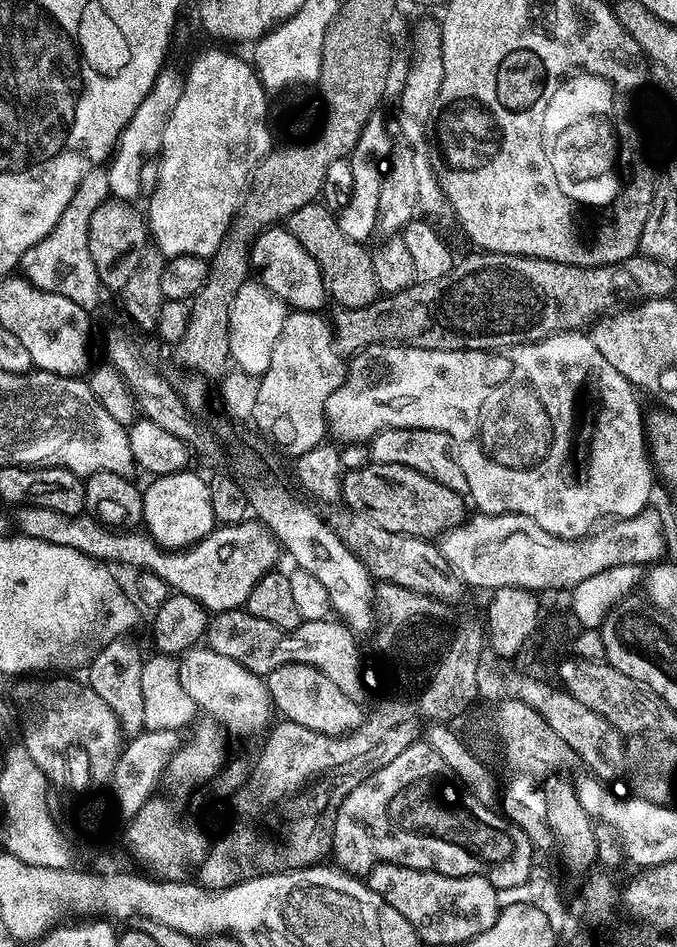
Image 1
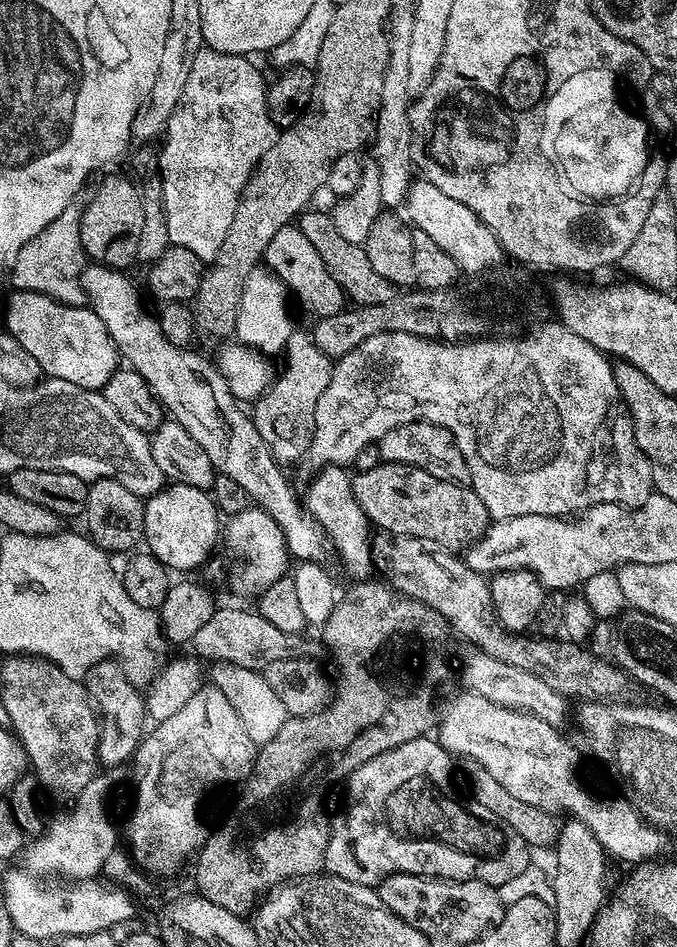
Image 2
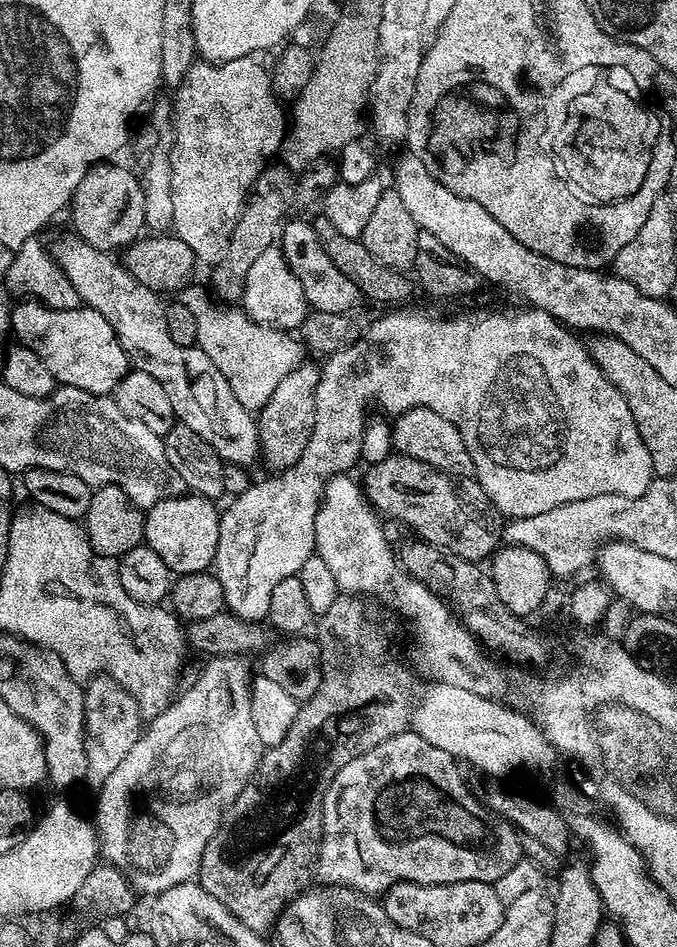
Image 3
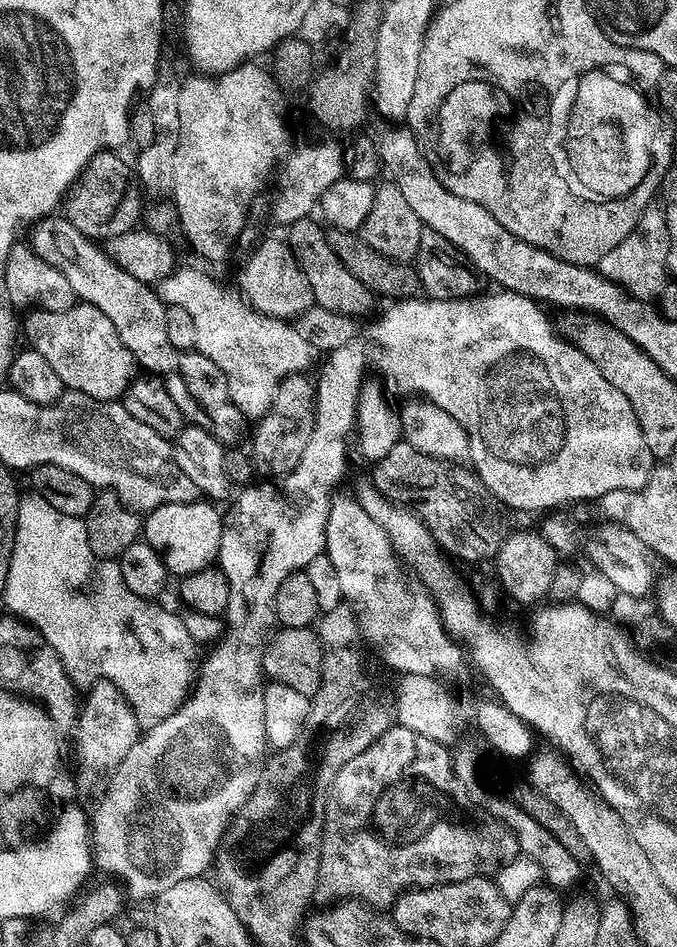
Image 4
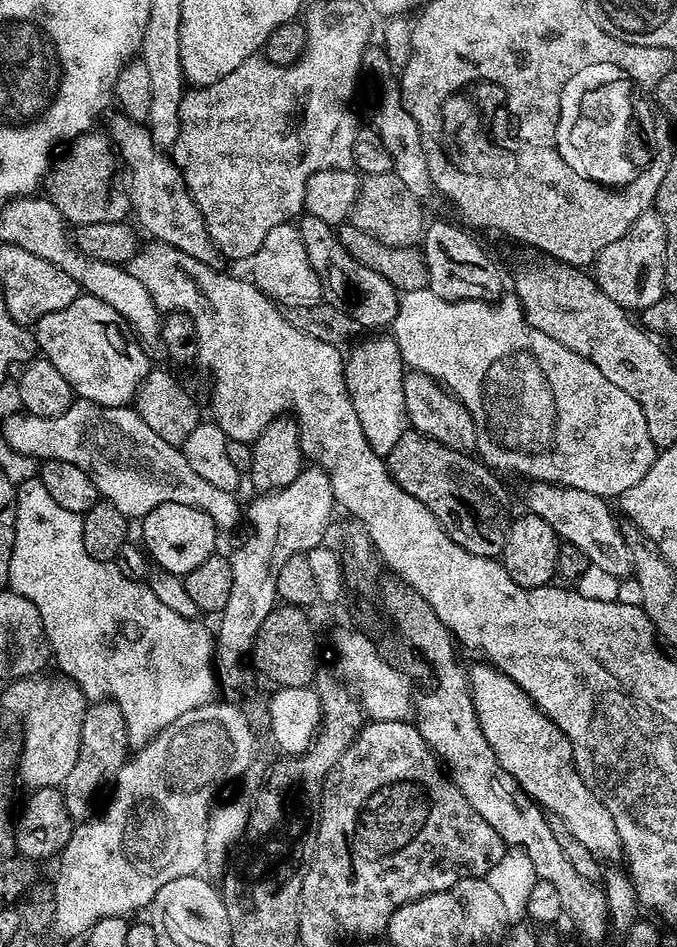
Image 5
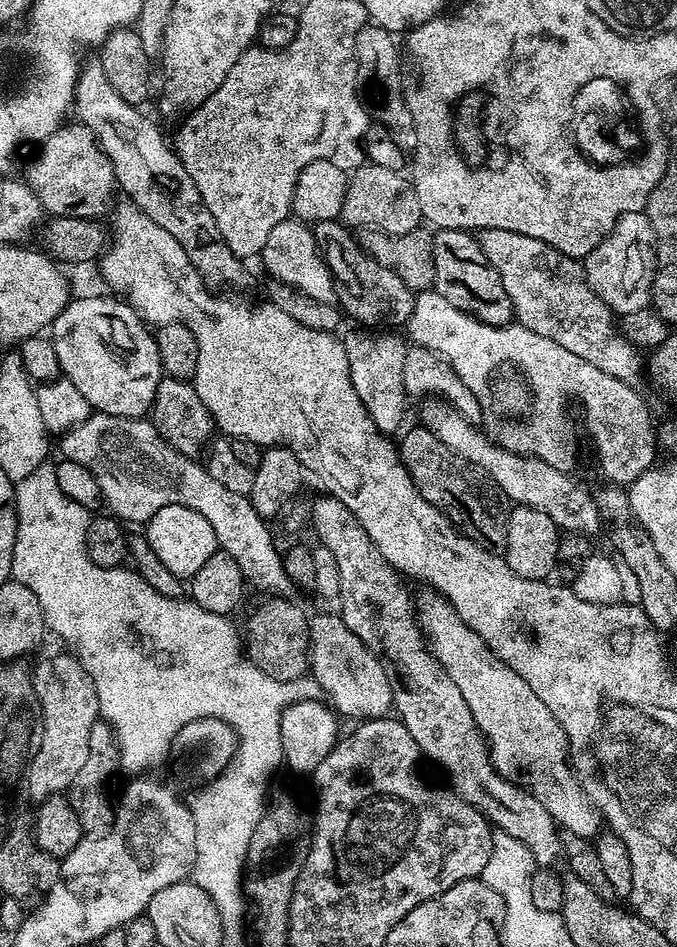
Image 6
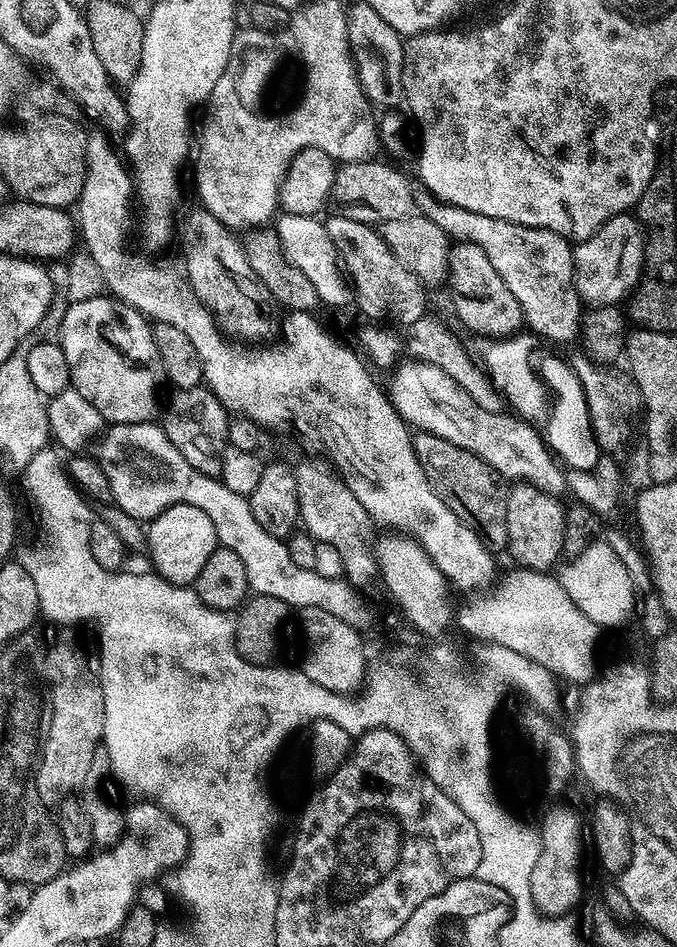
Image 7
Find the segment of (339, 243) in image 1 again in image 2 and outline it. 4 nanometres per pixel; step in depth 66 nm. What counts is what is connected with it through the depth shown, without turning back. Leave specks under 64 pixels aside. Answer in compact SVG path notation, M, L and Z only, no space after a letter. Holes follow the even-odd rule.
M305 210L300 213L298 227L313 244L314 250L318 250L322 262L326 262L326 270L334 274L334 280L342 286L345 297L356 306L378 306L378 302L390 302L390 298L396 296L397 289L386 278L382 278L382 274L374 271L370 258L366 258L366 250L363 246L346 242L346 238L342 238L341 232L334 226L331 215L327 211L312 211Z

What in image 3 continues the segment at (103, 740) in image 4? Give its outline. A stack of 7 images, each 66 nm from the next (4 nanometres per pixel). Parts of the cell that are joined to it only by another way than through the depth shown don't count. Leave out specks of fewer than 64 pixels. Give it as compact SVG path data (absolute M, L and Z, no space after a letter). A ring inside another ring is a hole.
M112 676L92 677L84 689L84 749L86 774L84 780L99 786L114 774L114 766L126 759L126 754L138 742L142 731L142 717L131 694Z

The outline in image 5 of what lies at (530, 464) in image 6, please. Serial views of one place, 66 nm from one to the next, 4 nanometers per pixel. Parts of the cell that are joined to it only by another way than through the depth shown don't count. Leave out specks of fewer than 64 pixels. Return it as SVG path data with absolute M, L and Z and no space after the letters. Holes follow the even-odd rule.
M532 482L527 486L527 511L544 519L563 543L576 546L591 567L606 570L606 574L614 574L617 578L624 578L624 575L631 573L632 559L620 533L621 521L616 521L617 513L608 509L609 501L605 497L590 494L586 490L563 488L560 484Z

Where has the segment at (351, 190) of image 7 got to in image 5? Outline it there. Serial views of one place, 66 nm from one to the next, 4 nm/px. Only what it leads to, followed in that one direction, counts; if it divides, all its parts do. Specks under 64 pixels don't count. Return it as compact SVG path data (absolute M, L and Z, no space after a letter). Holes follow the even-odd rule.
M395 172L364 176L360 182L360 197L352 207L350 223L358 230L378 238L387 248L407 248L415 245L424 235L426 219L420 209L421 201L398 179Z

